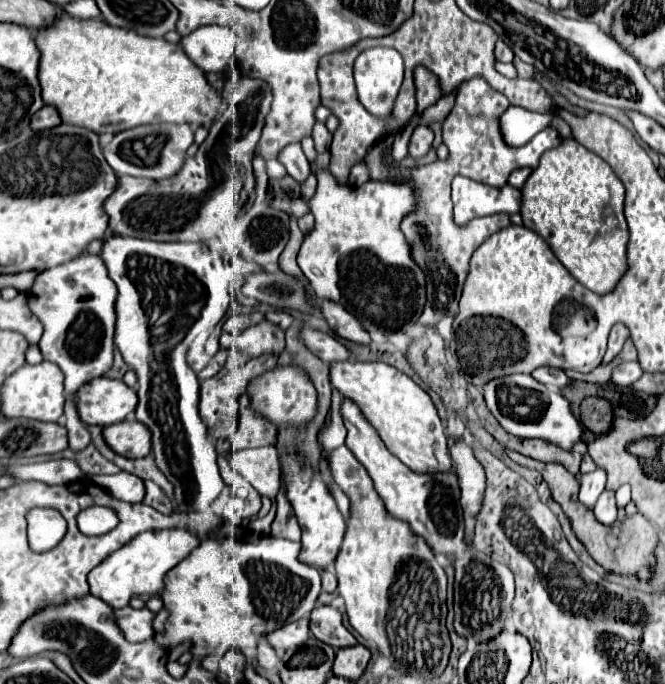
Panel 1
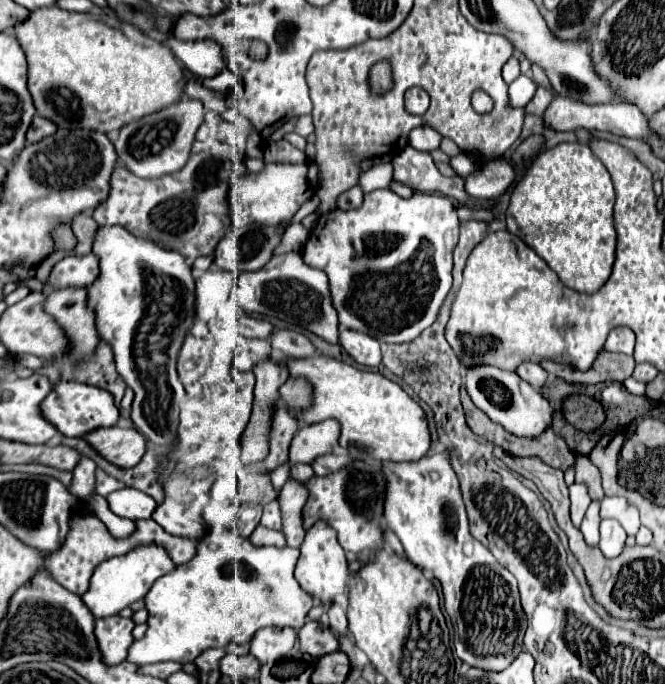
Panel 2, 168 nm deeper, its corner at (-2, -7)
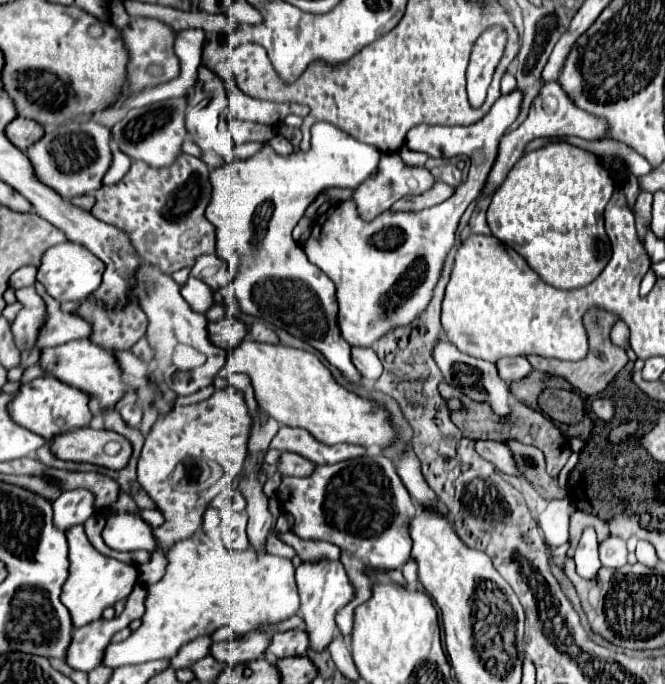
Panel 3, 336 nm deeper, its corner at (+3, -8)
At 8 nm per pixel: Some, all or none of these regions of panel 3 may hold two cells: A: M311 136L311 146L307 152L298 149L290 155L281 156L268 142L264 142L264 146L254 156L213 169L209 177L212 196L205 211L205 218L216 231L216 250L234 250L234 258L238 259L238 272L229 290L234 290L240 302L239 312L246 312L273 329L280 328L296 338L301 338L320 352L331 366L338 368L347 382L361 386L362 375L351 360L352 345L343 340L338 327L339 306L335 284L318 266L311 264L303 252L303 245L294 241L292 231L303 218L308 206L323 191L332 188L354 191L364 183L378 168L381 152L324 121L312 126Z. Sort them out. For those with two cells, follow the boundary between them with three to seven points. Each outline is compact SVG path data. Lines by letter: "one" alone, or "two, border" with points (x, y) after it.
A: one

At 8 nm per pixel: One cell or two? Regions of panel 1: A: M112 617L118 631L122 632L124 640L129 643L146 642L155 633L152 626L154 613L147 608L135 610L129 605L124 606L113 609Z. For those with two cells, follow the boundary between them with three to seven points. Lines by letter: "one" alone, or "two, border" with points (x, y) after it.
A: one

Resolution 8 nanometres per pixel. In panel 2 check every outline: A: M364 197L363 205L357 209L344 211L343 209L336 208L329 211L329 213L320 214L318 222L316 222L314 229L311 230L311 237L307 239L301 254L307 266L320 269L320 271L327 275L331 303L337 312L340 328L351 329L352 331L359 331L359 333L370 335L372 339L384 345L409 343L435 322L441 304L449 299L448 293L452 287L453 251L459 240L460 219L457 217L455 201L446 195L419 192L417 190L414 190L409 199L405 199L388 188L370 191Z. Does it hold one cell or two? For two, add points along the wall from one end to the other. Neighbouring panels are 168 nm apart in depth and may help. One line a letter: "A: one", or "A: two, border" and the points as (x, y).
A: one

